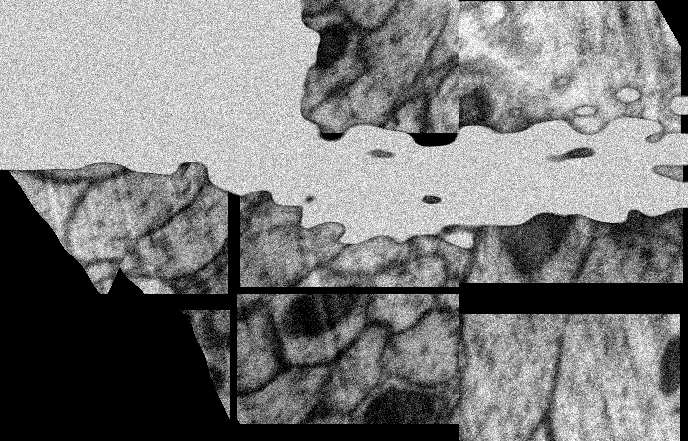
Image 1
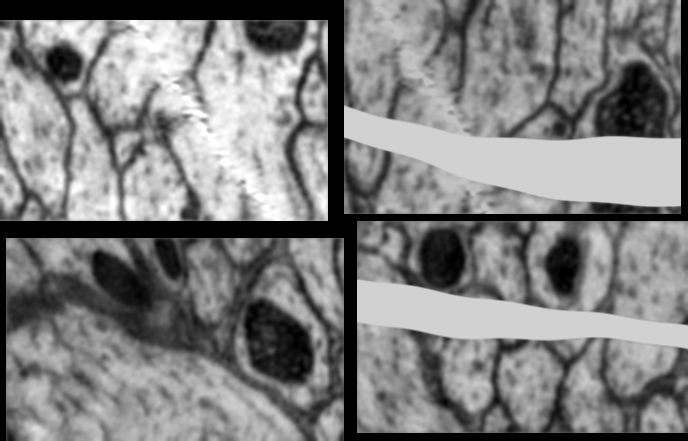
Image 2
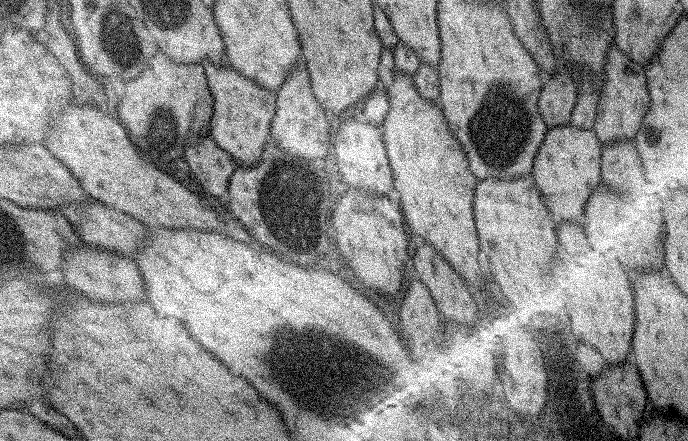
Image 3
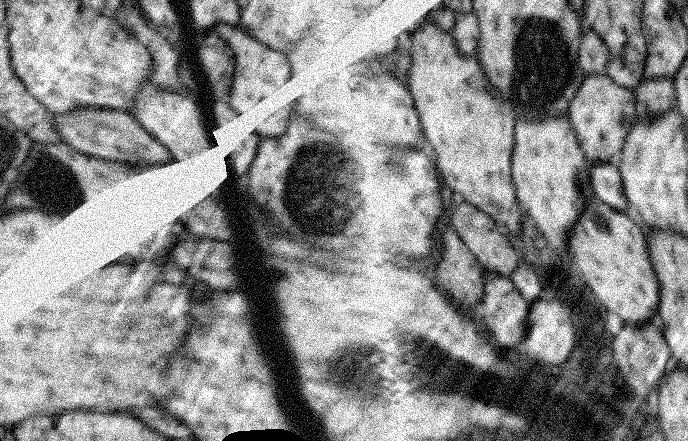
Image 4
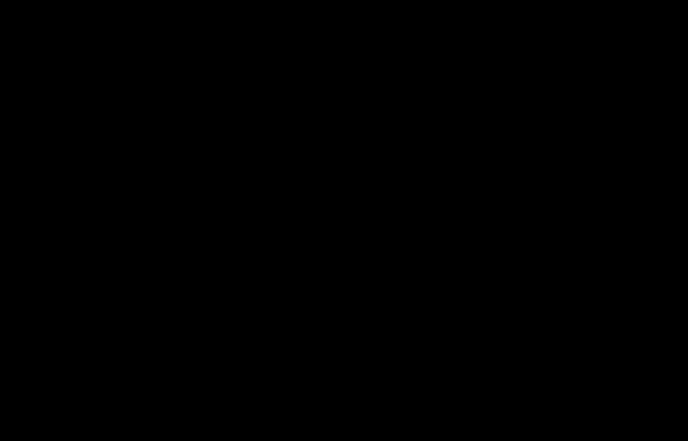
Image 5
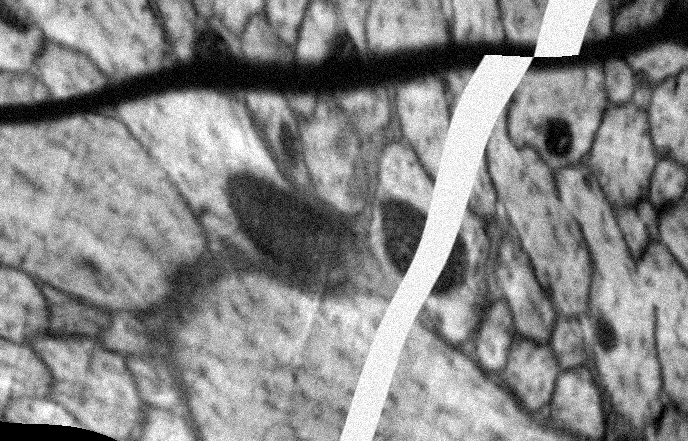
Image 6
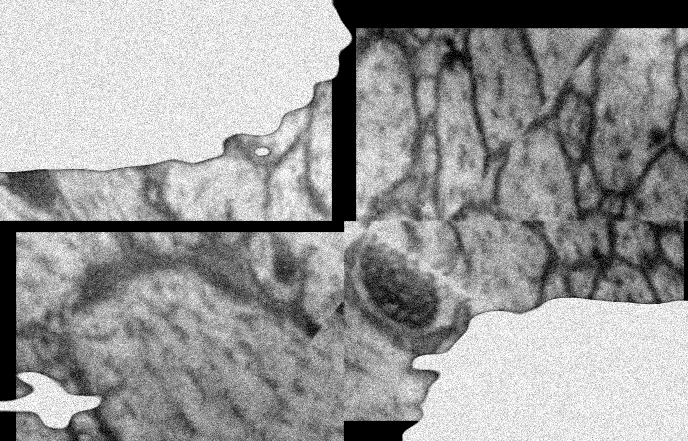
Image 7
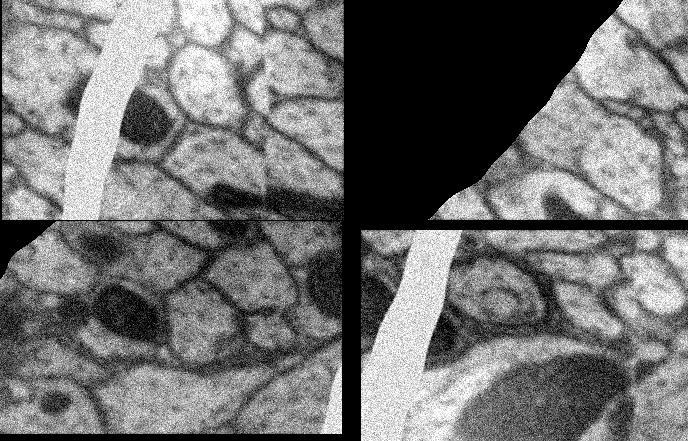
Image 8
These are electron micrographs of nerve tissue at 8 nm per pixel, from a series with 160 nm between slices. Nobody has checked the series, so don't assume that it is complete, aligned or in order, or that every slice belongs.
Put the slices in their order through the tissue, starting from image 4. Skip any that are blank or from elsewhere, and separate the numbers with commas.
4, 3, 8, 1, 6, 2, 7

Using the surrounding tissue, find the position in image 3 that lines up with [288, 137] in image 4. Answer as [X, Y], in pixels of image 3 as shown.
[266, 154]

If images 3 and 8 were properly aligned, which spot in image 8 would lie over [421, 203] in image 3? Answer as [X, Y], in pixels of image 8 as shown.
[127, 208]

